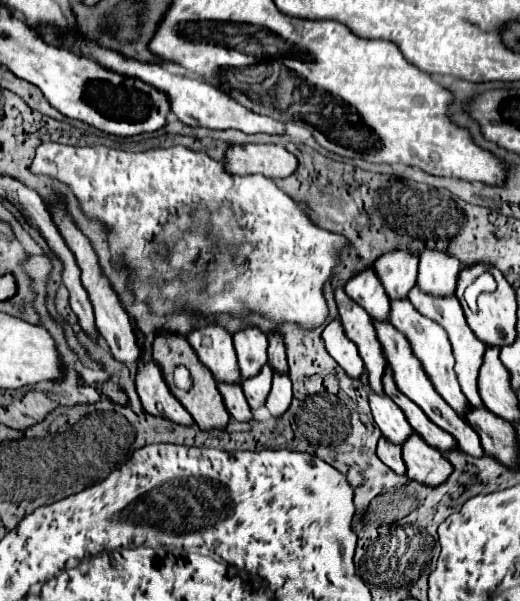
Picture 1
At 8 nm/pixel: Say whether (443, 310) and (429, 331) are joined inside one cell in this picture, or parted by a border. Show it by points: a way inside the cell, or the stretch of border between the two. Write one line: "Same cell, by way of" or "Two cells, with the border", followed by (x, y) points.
Two cells, with the border (408, 299), (410, 299), (413, 307), (422, 316), (433, 320), (446, 331), (455, 358), (454, 370), (456, 371), (462, 392), (468, 401)

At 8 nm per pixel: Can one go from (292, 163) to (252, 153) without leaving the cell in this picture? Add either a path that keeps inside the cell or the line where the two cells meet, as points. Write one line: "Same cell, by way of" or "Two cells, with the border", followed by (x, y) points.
Same cell, by way of (272, 157)

